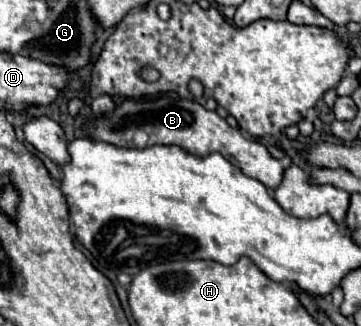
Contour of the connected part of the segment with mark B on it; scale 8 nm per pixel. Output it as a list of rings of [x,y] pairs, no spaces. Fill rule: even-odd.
[[[158,97],[158,99],[138,99],[138,101],[124,101],[118,105],[112,113],[102,119],[90,119],[90,123],[84,125],[84,129],[98,141],[116,145],[116,147],[134,147],[132,135],[138,129],[144,129],[148,133],[148,145],[180,145],[186,153],[192,153],[196,157],[206,157],[208,153],[220,153],[222,157],[228,157],[232,165],[240,167],[248,177],[256,177],[262,181],[268,189],[276,189],[284,177],[284,171],[292,165],[288,157],[276,159],[270,155],[270,151],[252,139],[242,137],[238,129],[232,129],[222,117],[216,115],[216,111],[206,111],[196,101],[184,101],[184,99],[170,99],[170,97]]]

